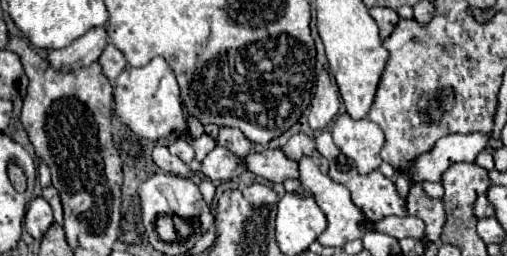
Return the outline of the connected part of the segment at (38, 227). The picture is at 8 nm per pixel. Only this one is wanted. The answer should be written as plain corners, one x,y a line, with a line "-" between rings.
43,198
31,200
27,214
25,214
27,232
33,238
41,238
51,224
53,224
53,212
51,212
51,206
47,204
47,200
43,200

